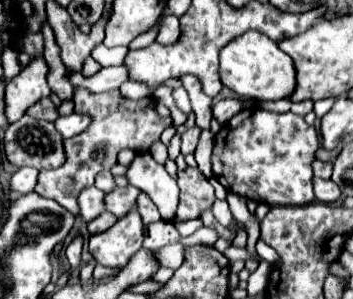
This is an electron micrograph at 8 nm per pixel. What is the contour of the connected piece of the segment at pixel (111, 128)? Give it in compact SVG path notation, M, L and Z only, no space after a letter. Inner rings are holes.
M77 88L73 102L75 102L75 112L91 116L91 126L83 134L63 142L65 162L55 170L41 170L35 192L43 198L55 200L67 212L77 216L79 214L79 206L77 206L79 192L83 188L89 188L101 170L109 170L117 162L117 152L123 148L149 150L151 144L159 140L165 126L171 124L171 120L165 120L163 124L163 118L155 112L155 106L153 106L155 102L151 98L131 102L123 98L117 90L105 92L105 94L89 94L87 90ZM97 150L101 150L103 154L93 154Z

